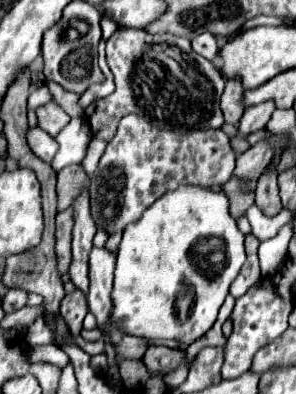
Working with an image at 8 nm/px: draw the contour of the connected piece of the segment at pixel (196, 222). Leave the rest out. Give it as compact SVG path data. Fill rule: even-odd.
M186 186L166 192L150 208L146 208L134 224L126 226L118 244L110 324L116 324L124 334L146 340L166 338L192 344L214 326L218 310L244 260L244 234L230 216L228 198L220 190Z

